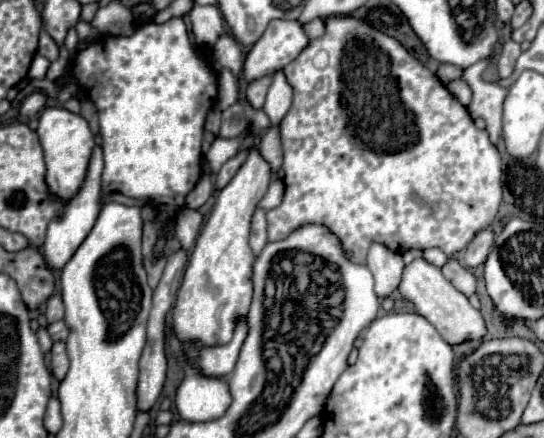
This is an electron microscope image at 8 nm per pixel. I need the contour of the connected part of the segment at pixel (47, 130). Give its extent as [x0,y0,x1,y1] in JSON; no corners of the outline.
[36,106,96,202]

